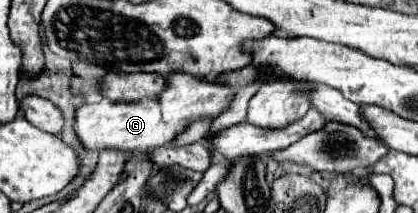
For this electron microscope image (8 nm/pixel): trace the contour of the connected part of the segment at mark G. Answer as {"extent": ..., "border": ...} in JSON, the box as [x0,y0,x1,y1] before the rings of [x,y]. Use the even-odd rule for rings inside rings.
{"extent":[76,73,234,151],"border":[[[174,73],[166,77],[166,89],[158,97],[144,97],[140,101],[124,103],[102,99],[94,105],[82,105],[76,111],[76,133],[86,149],[122,149],[122,151],[146,151],[172,143],[198,119],[216,119],[224,113],[234,97],[232,87],[210,81],[206,77],[194,77],[188,73]]]}

